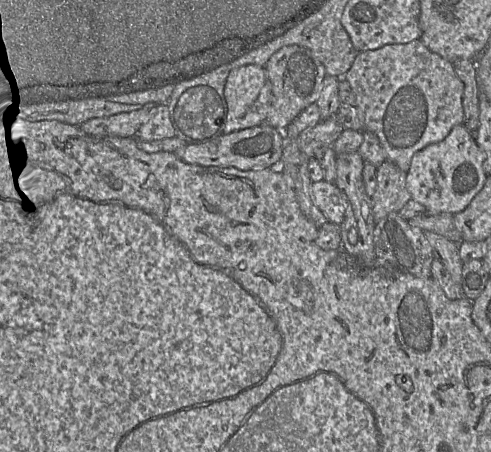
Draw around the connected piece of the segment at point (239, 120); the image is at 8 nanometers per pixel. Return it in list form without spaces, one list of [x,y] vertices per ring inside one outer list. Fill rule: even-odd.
[[[245,65],[232,70],[226,79],[224,87],[226,118],[222,134],[229,134],[263,124],[270,114],[272,97],[272,85],[264,67]]]

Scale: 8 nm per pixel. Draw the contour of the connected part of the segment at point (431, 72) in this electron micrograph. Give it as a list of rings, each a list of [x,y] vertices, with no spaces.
[[[420,39],[359,52],[343,78],[349,82],[356,96],[356,108],[363,116],[364,131],[373,132],[385,151],[386,160],[406,173],[416,152],[442,141],[454,126],[463,123],[462,81],[456,75],[452,62],[430,51]]]

